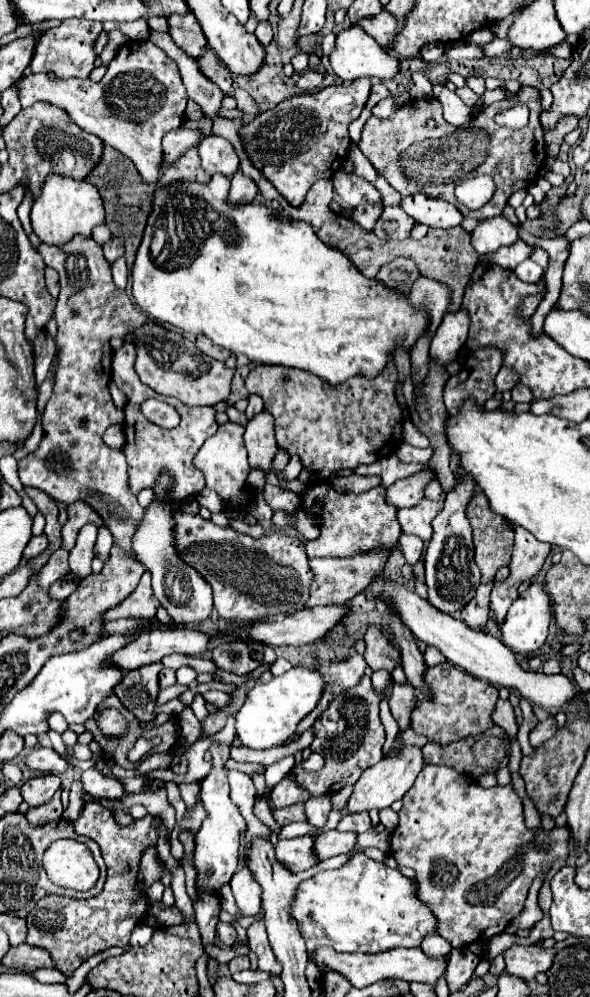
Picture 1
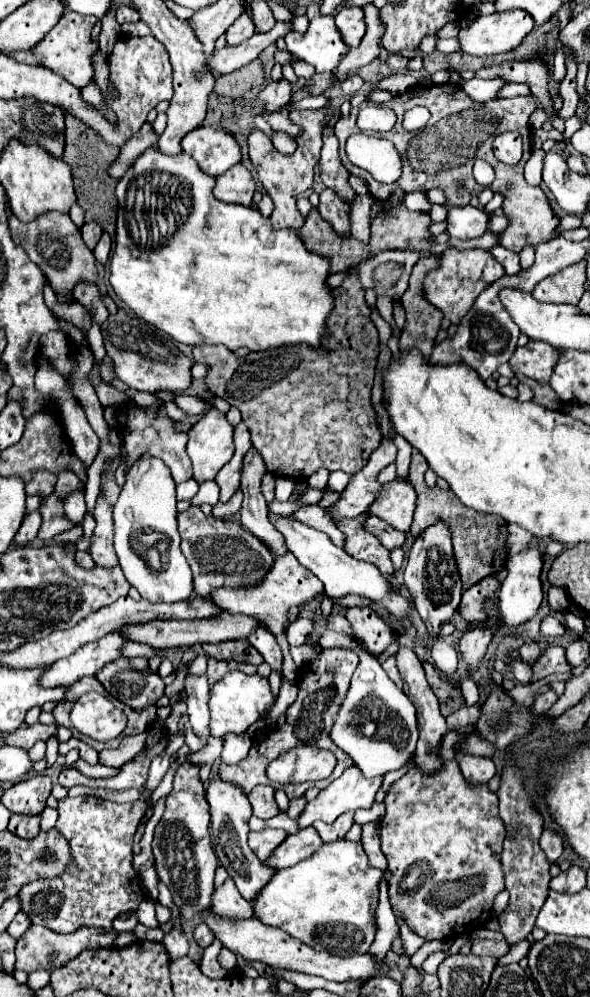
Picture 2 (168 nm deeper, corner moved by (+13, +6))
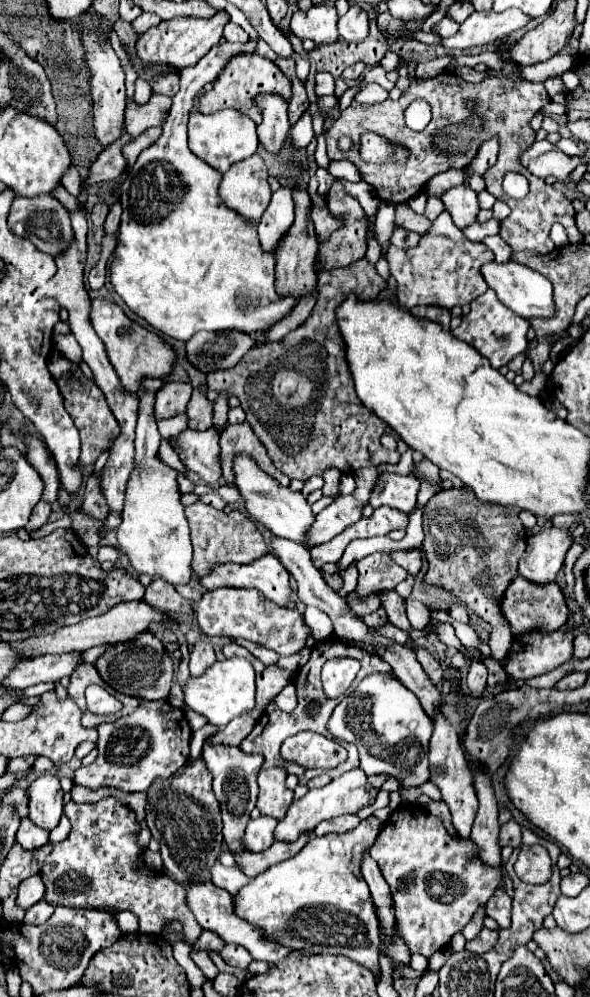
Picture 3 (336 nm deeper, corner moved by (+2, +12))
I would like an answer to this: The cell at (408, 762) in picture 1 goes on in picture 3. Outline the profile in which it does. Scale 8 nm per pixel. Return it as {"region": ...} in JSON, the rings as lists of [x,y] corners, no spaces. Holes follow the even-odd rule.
{"region":[[[354,768],[354,770],[346,772],[346,774],[342,774],[340,778],[334,778],[324,788],[308,790],[306,796],[302,796],[300,800],[294,800],[290,804],[286,816],[274,828],[274,840],[278,840],[278,842],[296,842],[300,834],[312,832],[324,820],[330,820],[330,818],[336,818],[336,816],[344,816],[344,814],[354,814],[360,808],[374,804],[376,794],[378,794],[378,790],[374,790],[366,782],[366,774],[360,768]]]}

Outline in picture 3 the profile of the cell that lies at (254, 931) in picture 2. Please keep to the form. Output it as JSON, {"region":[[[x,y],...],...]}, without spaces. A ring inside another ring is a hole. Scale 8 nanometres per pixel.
{"region":[[[198,882],[198,884],[190,884],[186,888],[186,906],[190,908],[190,912],[194,914],[196,922],[204,928],[210,930],[214,934],[218,934],[224,942],[228,944],[240,944],[244,946],[254,960],[262,960],[268,964],[276,964],[278,960],[284,960],[292,950],[280,946],[278,942],[270,942],[266,940],[254,926],[250,926],[248,922],[244,922],[242,918],[238,918],[234,914],[234,896],[228,894],[226,890],[214,886],[212,882]]]}

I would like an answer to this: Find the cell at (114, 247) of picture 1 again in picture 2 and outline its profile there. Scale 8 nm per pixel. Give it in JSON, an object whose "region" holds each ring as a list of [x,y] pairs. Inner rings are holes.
{"region":[[[87,222],[87,224],[81,228],[81,234],[83,234],[85,244],[93,250],[93,248],[97,246],[97,242],[99,242],[99,238],[101,238],[103,230],[101,230],[101,226],[99,226],[97,222]]]}

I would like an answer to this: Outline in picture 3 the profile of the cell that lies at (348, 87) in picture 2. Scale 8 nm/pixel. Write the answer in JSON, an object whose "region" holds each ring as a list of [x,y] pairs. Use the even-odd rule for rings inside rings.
{"region":[[[354,64],[354,66],[348,66],[344,72],[342,72],[342,78],[346,80],[346,82],[356,82],[356,80],[360,80],[362,78],[362,74],[364,74],[364,64]]]}

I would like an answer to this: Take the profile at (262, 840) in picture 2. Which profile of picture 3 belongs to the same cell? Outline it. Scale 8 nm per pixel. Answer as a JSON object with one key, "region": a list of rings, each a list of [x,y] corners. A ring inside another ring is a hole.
{"region":[[[260,816],[256,820],[250,820],[246,826],[246,834],[242,836],[242,844],[252,852],[266,850],[274,842],[272,832],[274,832],[276,824],[278,824],[278,820],[268,818],[268,816]]]}

